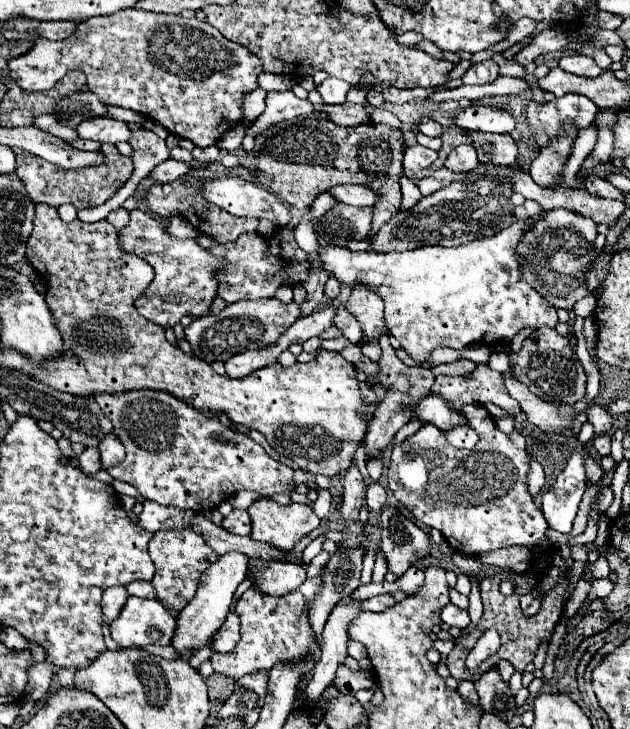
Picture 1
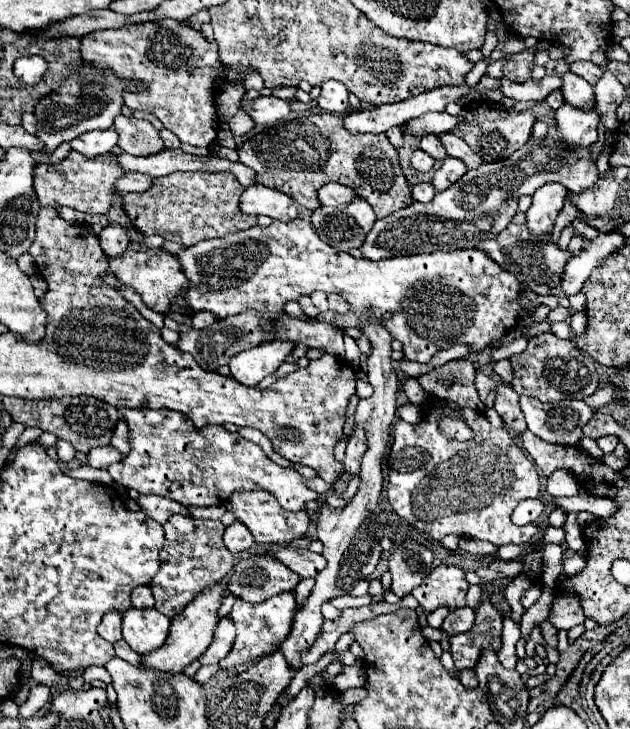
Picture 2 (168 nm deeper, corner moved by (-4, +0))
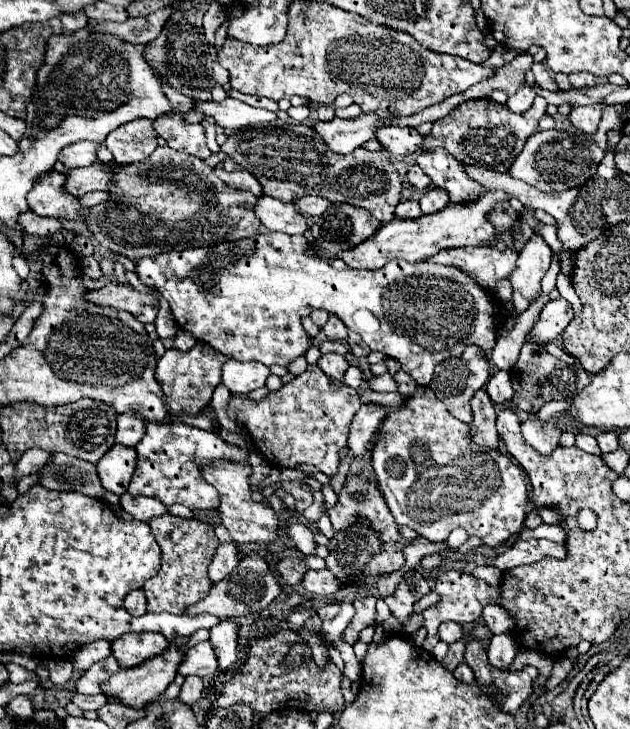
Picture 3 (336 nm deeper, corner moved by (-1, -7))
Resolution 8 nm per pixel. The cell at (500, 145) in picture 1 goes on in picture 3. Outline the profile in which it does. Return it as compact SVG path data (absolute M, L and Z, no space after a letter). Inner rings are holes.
M536 96L528 112L516 114L516 112L510 112L506 104L498 104L490 98L466 100L464 104L456 106L448 116L432 124L430 134L422 142L422 152L428 152L440 146L440 148L446 148L462 164L508 172L516 156L522 152L526 138L538 132L538 122L546 114L546 106L548 102Z

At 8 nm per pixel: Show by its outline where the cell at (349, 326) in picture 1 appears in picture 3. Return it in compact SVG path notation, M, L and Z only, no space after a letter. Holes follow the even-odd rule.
M350 366L348 372L346 372L346 376L344 376L344 382L346 382L346 386L358 388L362 384L362 372L356 366Z

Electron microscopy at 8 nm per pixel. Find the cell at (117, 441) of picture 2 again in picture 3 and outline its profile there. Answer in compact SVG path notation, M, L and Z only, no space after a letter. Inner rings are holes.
M120 414L118 416L118 432L116 442L124 446L136 446L146 434L146 422L138 414Z

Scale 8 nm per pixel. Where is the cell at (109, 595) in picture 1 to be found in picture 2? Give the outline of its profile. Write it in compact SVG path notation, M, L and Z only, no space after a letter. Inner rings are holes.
M111 609L111 611L107 611L107 613L103 615L101 625L97 627L99 635L101 635L103 639L107 639L109 643L115 643L115 641L121 639L121 617L123 617L121 613L117 613L115 609Z

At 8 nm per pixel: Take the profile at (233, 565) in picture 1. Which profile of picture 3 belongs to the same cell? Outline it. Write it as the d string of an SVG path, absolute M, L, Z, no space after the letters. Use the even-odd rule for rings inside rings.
M170 646L164 654L160 654L158 658L146 660L142 666L136 666L130 670L118 670L106 682L100 684L100 690L106 698L118 698L118 702L124 706L142 708L146 702L154 702L168 688L168 684L176 678L176 670L180 662L182 662L182 652L176 646Z

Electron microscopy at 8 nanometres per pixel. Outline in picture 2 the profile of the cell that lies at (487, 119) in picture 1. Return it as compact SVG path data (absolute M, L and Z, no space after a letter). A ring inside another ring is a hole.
M445 111L441 113L429 113L429 115L421 115L421 119L411 119L407 123L405 133L413 133L413 135L427 135L427 133L443 133L443 131L451 131L457 125L461 125L463 121L455 115L449 115Z

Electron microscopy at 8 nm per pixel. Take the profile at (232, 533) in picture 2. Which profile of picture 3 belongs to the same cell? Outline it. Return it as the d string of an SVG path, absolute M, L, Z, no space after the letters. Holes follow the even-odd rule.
M232 542L220 544L216 550L216 556L212 558L212 562L208 566L208 578L210 578L212 586L218 584L220 580L224 580L234 570L236 564L238 564L236 544L232 544Z

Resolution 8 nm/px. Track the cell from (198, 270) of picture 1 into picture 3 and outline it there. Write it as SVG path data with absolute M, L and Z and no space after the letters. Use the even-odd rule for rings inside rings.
M106 284L100 290L92 290L84 296L88 302L94 302L98 306L110 306L114 310L126 310L134 318L138 318L142 324L154 322L154 316L158 312L158 300L154 296L142 294L134 288Z

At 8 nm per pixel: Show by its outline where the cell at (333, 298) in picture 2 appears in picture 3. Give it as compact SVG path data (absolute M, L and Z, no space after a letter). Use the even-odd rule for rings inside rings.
M334 314L328 318L328 322L326 322L326 326L322 328L322 332L324 332L324 336L328 338L328 340L346 340L346 336L348 336L348 328L344 326L344 322L342 320L338 320Z

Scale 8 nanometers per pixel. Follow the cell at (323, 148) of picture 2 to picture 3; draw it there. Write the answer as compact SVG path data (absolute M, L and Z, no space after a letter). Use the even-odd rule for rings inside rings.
M304 124L256 126L228 134L222 152L236 164L256 176L264 194L282 202L294 202L300 196L322 196L330 202L348 202L366 208L380 222L394 220L394 208L400 202L402 182L386 152L368 152L358 148L346 156L330 154L326 144Z

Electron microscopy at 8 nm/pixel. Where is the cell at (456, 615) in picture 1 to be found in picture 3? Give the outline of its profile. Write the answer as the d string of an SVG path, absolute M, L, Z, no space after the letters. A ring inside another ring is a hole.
M444 622L440 626L440 640L452 644L452 642L458 642L462 638L462 626L458 626L456 622Z

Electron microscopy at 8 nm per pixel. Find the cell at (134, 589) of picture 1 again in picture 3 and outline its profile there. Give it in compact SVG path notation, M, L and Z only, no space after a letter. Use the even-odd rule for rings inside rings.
M134 590L126 596L124 600L124 608L132 614L132 616L142 616L146 614L146 598L142 594L142 590Z

